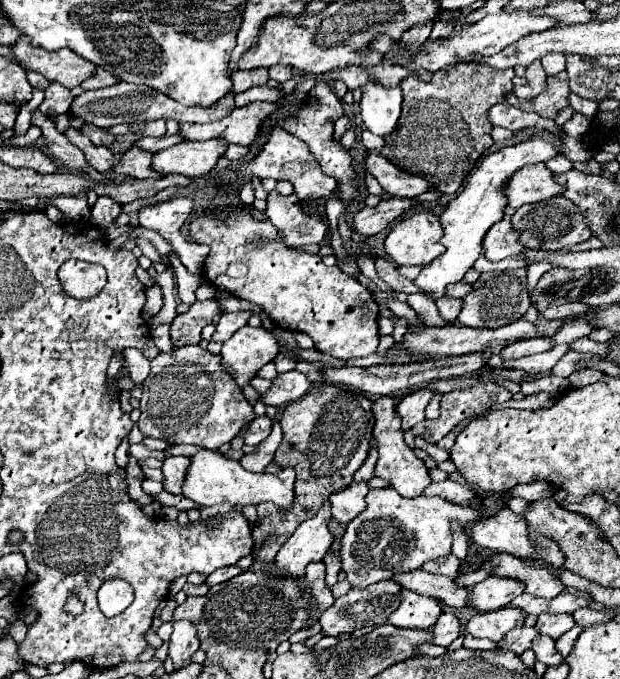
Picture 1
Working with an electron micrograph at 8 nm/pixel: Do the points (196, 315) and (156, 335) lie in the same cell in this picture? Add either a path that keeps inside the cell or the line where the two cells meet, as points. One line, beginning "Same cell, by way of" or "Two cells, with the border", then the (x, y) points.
Two cells, with the border (169, 325), (171, 342), (173, 342), (174, 347)

